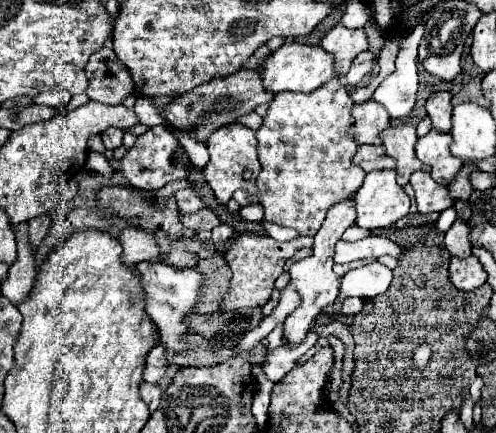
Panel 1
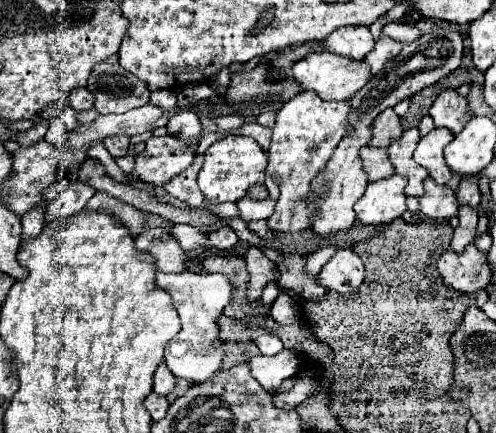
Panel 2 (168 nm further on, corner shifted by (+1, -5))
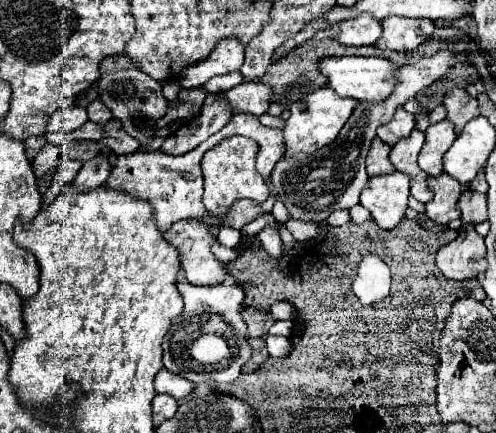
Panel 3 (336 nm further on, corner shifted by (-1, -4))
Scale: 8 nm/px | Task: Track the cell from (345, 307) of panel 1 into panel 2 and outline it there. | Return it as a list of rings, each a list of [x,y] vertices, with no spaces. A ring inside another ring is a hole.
[[[285,254],[285,256],[287,256],[285,264],[279,266],[281,278],[278,281],[278,288],[291,290],[297,296],[311,300],[311,302],[321,302],[327,292],[325,292],[325,288],[321,288],[317,284],[317,276],[307,276],[303,272],[305,258],[299,254]]]

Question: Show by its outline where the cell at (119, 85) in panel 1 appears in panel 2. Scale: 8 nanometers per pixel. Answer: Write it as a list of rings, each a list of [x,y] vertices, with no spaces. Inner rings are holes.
[[[113,60],[93,66],[87,88],[95,96],[95,108],[99,114],[119,114],[149,102],[147,86]]]

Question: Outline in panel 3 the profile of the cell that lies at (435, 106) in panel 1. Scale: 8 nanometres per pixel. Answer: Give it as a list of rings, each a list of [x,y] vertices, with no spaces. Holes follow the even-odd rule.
[[[453,87],[447,91],[443,105],[447,109],[447,119],[455,125],[455,133],[461,133],[465,123],[479,117],[479,103],[465,89]]]

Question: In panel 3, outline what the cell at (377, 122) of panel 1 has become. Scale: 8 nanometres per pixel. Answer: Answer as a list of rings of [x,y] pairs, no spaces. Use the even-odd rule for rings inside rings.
[[[399,107],[393,115],[393,119],[387,125],[381,125],[377,129],[377,137],[387,143],[389,147],[393,147],[399,139],[409,137],[411,131],[415,129],[415,117],[413,113],[407,113],[403,107]]]

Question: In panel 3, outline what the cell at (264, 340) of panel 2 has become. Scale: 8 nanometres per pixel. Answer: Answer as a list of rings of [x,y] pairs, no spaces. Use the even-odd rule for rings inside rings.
[[[267,337],[267,351],[271,357],[287,357],[291,353],[289,337]]]

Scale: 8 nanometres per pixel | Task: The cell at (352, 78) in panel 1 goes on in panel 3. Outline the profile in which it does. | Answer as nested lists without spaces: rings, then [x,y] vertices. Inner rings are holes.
[[[387,17],[383,19],[383,35],[375,43],[377,49],[389,51],[413,51],[425,43],[435,31],[431,19],[409,19],[409,17]]]

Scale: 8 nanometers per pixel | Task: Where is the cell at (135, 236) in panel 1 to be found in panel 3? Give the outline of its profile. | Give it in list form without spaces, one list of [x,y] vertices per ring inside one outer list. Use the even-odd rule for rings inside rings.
[[[195,219],[177,221],[169,231],[165,231],[165,239],[179,249],[181,269],[189,283],[219,285],[225,281],[225,263],[217,261],[211,253],[211,245],[217,241],[217,235],[211,233],[207,223]]]

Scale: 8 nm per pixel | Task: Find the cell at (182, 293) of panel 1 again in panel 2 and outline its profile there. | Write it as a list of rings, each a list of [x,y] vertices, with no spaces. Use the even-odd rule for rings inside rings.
[[[157,272],[157,286],[163,286],[165,292],[171,294],[173,306],[183,322],[179,336],[165,344],[165,362],[169,370],[177,378],[185,378],[189,382],[205,382],[219,368],[223,360],[223,352],[215,350],[217,342],[217,318],[221,310],[231,300],[231,284],[223,274],[197,274],[197,272],[181,272],[181,274],[165,274]]]

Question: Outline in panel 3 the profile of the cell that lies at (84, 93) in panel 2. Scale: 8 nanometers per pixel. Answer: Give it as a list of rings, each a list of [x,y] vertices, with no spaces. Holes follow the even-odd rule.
[[[95,99],[89,107],[87,107],[87,113],[89,113],[89,121],[93,121],[93,123],[97,123],[97,125],[105,125],[105,123],[109,123],[113,117],[111,117],[111,111],[99,101],[99,99]]]

